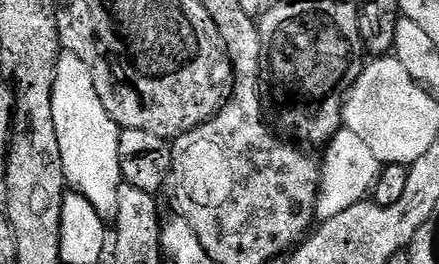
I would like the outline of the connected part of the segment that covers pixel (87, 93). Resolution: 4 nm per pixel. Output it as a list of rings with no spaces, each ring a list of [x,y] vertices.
[[[74,52],[60,53],[59,63],[55,65],[53,125],[57,128],[57,144],[61,144],[61,164],[65,168],[65,176],[74,193],[85,196],[93,204],[93,208],[97,208],[97,216],[101,216],[104,222],[114,223],[117,216],[119,189],[125,184],[119,159],[121,128],[109,116],[109,112],[105,112],[105,104],[101,104],[101,96],[97,96],[97,88],[89,64]]]

